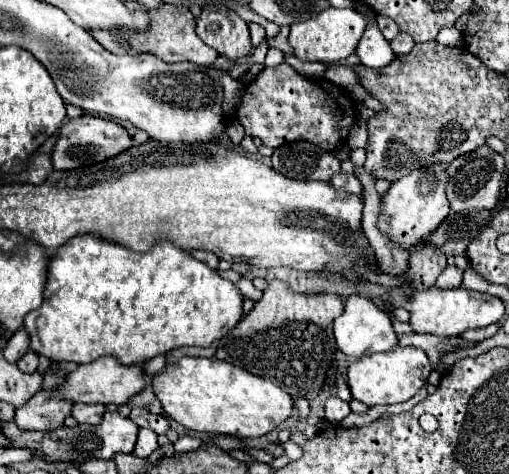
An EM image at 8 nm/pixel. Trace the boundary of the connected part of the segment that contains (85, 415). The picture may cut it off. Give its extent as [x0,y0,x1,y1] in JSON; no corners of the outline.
[73,403,105,425]

